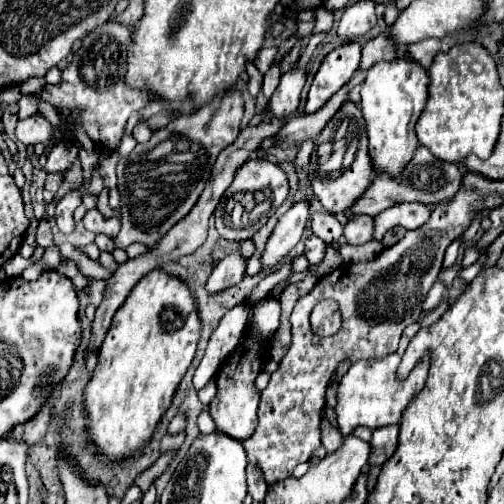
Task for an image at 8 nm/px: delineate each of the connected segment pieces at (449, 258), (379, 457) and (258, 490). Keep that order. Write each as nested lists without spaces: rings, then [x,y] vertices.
[[[457,238],[448,246],[444,255],[443,268],[447,268],[455,264],[459,254],[460,245],[459,239]]]
[[[387,426],[373,432],[371,456],[369,456],[371,466],[381,466],[383,462],[389,460],[389,456],[397,450],[397,436],[399,436],[399,426]]]
[[[247,464],[247,490],[255,502],[261,502],[267,492],[267,482],[263,480],[263,472],[259,472],[259,468],[251,468],[251,464]]]

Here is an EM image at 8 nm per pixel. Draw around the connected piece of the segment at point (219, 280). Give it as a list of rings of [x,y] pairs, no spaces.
[[[239,250],[227,254],[211,272],[205,288],[209,294],[219,294],[235,284],[239,284],[245,276],[245,260],[239,256]]]

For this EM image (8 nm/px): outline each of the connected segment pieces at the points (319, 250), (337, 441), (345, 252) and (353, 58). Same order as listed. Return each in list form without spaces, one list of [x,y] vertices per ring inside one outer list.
[[[309,236],[305,240],[305,258],[309,260],[309,264],[319,264],[319,260],[323,260],[323,254],[325,254],[323,240],[319,240],[317,236]]]
[[[325,418],[321,420],[321,434],[323,434],[323,446],[327,452],[335,452],[343,444],[343,434],[335,430]]]
[[[377,240],[365,242],[361,246],[339,246],[339,252],[341,252],[345,262],[367,262],[367,260],[373,260],[381,250],[383,250],[383,246]]]
[[[357,42],[343,44],[335,48],[331,54],[327,54],[311,84],[303,114],[319,110],[341,86],[345,86],[351,80],[353,72],[359,68],[359,60],[361,60],[361,46]]]

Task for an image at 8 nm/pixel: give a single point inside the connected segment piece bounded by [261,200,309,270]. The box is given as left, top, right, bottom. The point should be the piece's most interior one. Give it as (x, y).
(287, 233)

